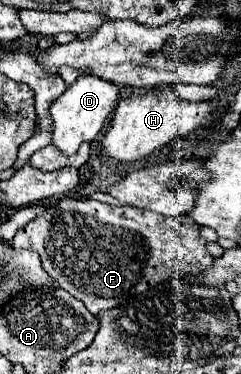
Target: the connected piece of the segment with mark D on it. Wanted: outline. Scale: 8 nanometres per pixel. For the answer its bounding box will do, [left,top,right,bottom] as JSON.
[49,75,119,155]

